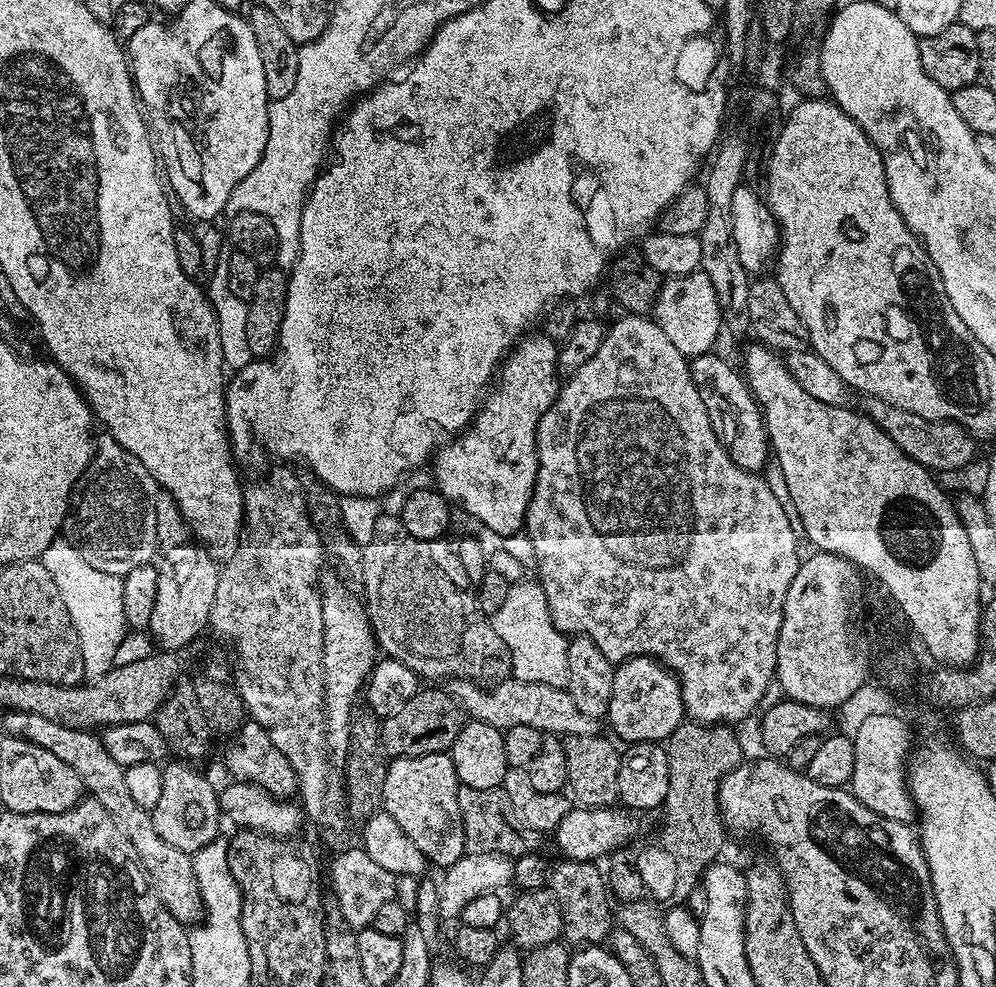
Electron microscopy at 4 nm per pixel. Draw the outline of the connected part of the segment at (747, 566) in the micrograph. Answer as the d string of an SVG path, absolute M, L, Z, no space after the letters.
M624 314L621 317L621 320L614 321L605 331L604 341L601 348L598 349L598 354L594 354L594 358L590 358L590 362L586 362L586 366L582 366L582 370L578 370L574 375L567 377L561 383L556 401L550 406L550 410L546 410L546 414L542 414L542 422L538 422L536 453L538 454L540 465L538 466L538 474L534 482L528 513L524 519L526 535L530 538L530 542L534 542L534 554L536 555L534 568L535 571L540 571L538 583L546 594L546 602L550 606L550 616L558 631L569 638L573 636L590 637L594 642L594 646L598 646L598 650L602 650L602 654L606 654L606 658L613 666L620 664L623 660L638 658L639 656L651 656L659 660L664 667L669 668L680 679L684 711L695 723L736 726L739 720L746 719L763 702L764 695L768 692L768 687L773 687L776 678L778 634L782 630L782 610L786 606L786 590L790 590L790 582L794 582L794 574L798 574L800 569L802 559L802 551L800 552L801 541L794 534L793 527L790 526L785 512L782 511L782 502L778 502L778 498L774 498L774 490L770 490L767 479L763 475L747 472L738 466L734 466L730 454L726 454L726 450L720 444L719 438L714 434L714 426L706 414L706 406L702 406L702 394L694 382L689 361L685 356L670 343L670 338L666 338L666 334L662 334L662 330L656 325L655 319L649 318L644 314Z

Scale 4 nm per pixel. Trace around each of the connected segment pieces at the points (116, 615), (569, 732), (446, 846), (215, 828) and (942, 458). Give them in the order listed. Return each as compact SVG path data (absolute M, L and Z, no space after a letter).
M67 538L50 542L39 560L58 585L58 594L62 594L62 602L66 602L70 622L74 622L74 630L78 630L84 680L91 682L102 678L114 667L118 645L130 631L126 622L126 610L122 607L121 577L106 574L106 570L94 570L94 566L90 566L90 562L78 554L78 550Z
M452 678L447 681L446 691L456 699L456 705L465 717L481 720L501 730L514 726L534 726L561 738L594 736L598 732L597 721L591 720L586 714L582 714L582 710L578 710L578 705L574 698L570 698L567 688L555 688L515 678L501 680L491 686L481 686L475 680Z
M435 752L434 754L426 754L425 756L397 756L391 761L386 770L386 784L383 787L383 811L390 814L390 818L394 818L394 822L398 822L398 826L402 826L402 830L406 830L406 834L412 842L420 850L422 850L425 859L432 865L437 864L440 870L446 869L454 862L458 862L458 858L462 858L465 854L464 847L464 831L462 830L462 818L460 817L460 811L458 810L458 790L462 787L460 779L456 777L456 771L454 770L454 762L451 755L448 752Z
M175 762L176 764L165 763L161 767L162 774L162 794L158 798L158 806L150 809L154 830L158 830L158 838L162 838L169 846L175 846L177 850L182 850L189 854L194 854L202 850L202 846L210 846L221 835L220 820L222 813L220 811L220 798L217 785L212 785L202 773L199 767L193 766L188 762Z
M864 396L862 402L863 411L872 423L877 424L911 460L933 473L956 472L976 456L977 441L961 424L953 424L950 420L933 422L918 414L910 414L910 410L902 410L877 396Z

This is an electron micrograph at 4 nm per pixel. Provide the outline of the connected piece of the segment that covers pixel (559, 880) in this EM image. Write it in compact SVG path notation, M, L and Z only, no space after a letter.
M561 859L560 865L550 872L550 890L560 907L564 919L563 939L572 946L603 945L612 935L614 904L608 901L610 888L606 876L596 869L595 863L586 860Z

